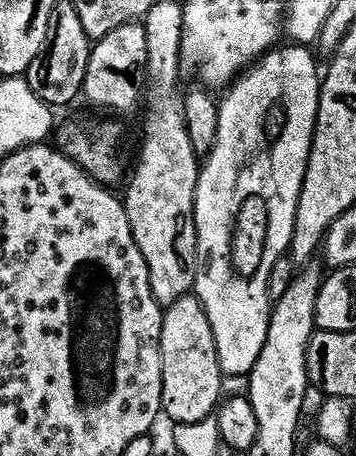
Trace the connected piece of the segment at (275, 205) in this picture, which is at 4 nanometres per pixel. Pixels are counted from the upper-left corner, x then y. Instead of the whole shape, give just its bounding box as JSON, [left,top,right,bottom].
[198,45,323,263]

